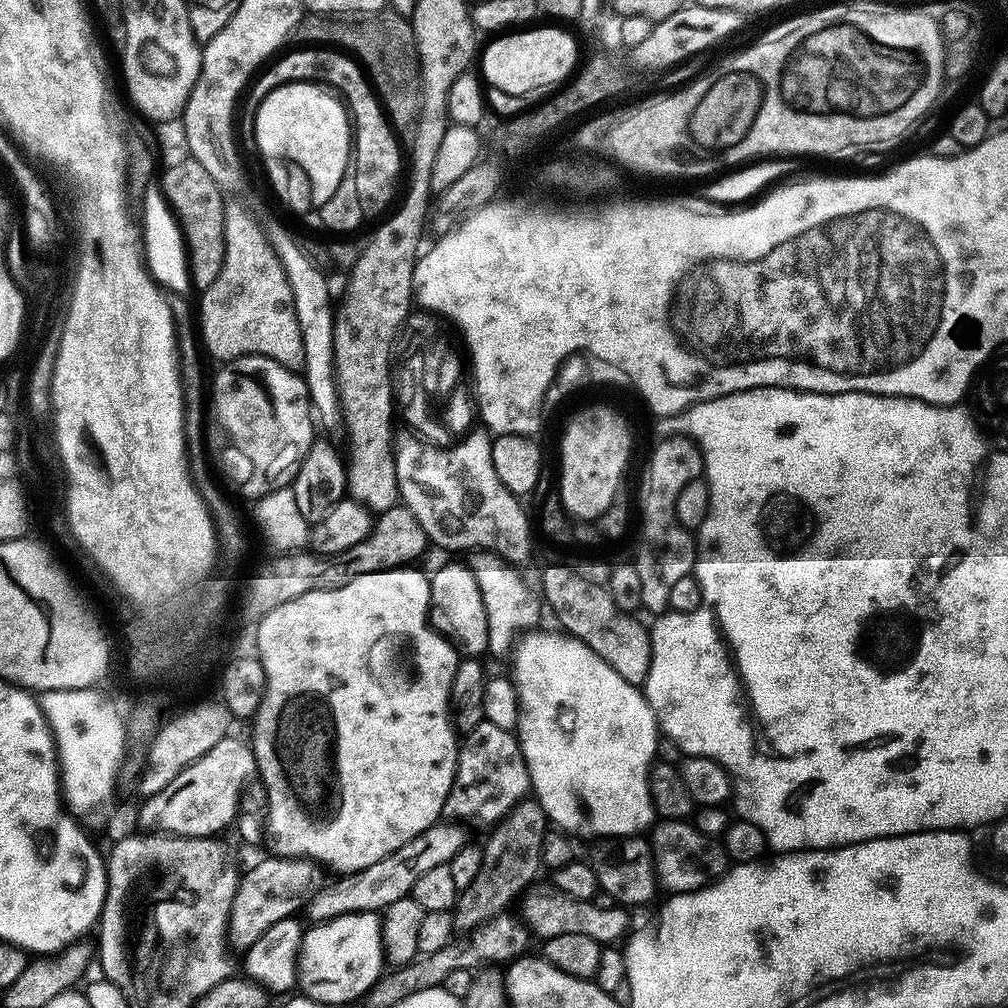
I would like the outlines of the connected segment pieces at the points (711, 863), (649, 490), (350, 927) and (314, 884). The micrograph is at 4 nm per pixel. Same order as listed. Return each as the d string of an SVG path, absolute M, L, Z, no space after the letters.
M664 820L659 824L650 834L652 857L656 859L659 883L663 887L665 884L669 893L698 892L719 880L728 871L730 861L719 839L704 836L692 822Z
M679 434L669 435L656 449L652 452L652 457L648 460L648 469L644 472L644 477L640 480L640 516L638 512L638 524L640 520L640 541L636 544L636 557L634 557L634 563L636 569L638 570L638 578L642 582L642 602L644 603L643 611L645 613L652 612L651 614L663 614L669 611L668 603L670 602L670 590L674 585L680 581L682 578L693 575L694 569L696 567L696 562L698 559L698 544L694 539L693 533L680 525L678 518L676 517L676 511L674 510L674 502L678 502L678 494L682 491L682 486L686 486L686 482L697 479L703 473L704 470L704 459L700 457L700 449L688 439L687 436L681 436Z
M379 911L346 912L332 920L313 923L304 933L304 942L300 947L298 965L298 988L305 996L322 1002L325 1006L348 1004L351 1000L367 997L377 987L386 968L384 942L382 940L382 916Z
M269 855L269 860L260 860L249 872L245 871L240 878L240 886L236 891L234 902L232 903L232 914L228 920L230 936L233 941L241 944L241 949L247 950L263 932L270 930L274 922L282 922L297 915L296 911L303 909L311 901L313 896L320 893L320 889L325 887L326 880L320 873L321 866L308 858L293 858L291 856Z

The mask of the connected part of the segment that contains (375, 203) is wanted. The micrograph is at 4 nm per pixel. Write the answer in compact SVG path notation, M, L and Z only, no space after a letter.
M296 46L293 52L287 52L277 55L267 65L269 68L265 67L251 81L246 92L246 100L248 96L252 106L258 106L274 89L293 82L333 84L333 86L328 86L335 89L342 97L343 103L350 113L351 123L354 125L354 173L364 215L368 218L378 215L391 202L392 195L396 192L396 179L400 176L400 144L396 141L397 133L371 83L366 79L361 65L351 55L343 56L340 50L333 50L328 46Z

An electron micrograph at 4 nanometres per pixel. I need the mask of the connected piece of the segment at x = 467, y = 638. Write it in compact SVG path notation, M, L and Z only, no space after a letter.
M467 563L444 564L436 573L431 573L428 585L432 595L430 605L432 627L461 649L464 647L469 657L483 657L488 652L486 602L482 602L482 590L478 590L478 578L474 578L471 567Z

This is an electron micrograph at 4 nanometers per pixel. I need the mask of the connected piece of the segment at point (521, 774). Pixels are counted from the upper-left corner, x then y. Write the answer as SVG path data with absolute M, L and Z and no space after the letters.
M485 719L463 737L460 744L460 753L456 759L456 777L450 786L450 794L444 803L443 815L452 822L465 820L468 824L488 824L488 826L492 826L503 820L520 801L524 800L529 795L531 787L532 779L520 749L519 739L509 729L494 726L489 720Z

